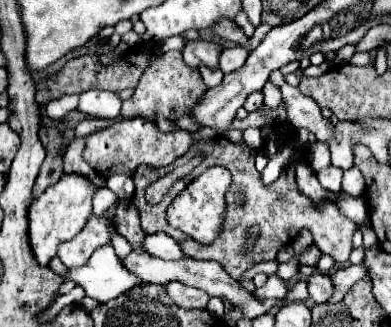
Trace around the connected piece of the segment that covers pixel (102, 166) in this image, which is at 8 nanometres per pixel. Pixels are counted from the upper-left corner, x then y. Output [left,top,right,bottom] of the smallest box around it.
[82,118,217,178]

